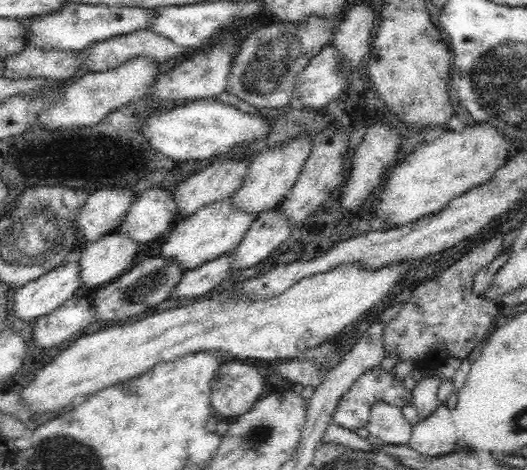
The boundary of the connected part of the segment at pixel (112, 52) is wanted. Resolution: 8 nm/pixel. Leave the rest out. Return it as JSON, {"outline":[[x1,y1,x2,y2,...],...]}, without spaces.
{"outline":[[147,28,109,38,77,54,80,54,79,69,90,73,109,70,123,64,125,60,146,55,163,64,167,60,183,56,186,51,184,47,176,46,171,40,166,40]]}

